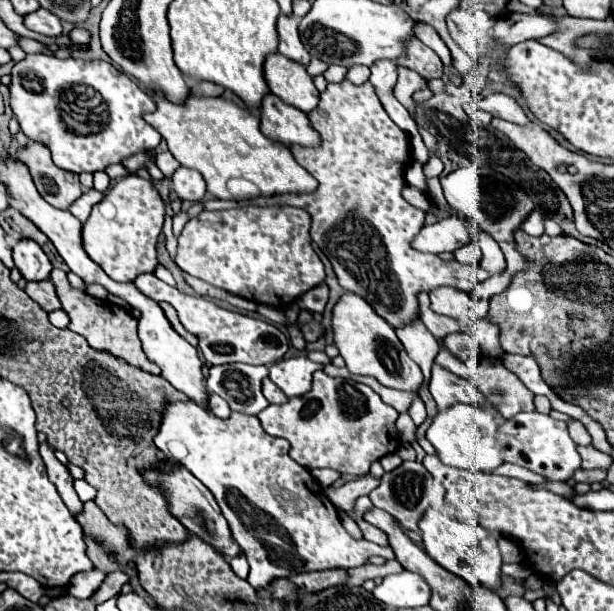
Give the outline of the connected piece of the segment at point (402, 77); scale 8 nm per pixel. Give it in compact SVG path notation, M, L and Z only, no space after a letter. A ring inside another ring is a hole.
M398 67L398 83L394 87L394 97L398 101L400 101L400 97L410 97L414 91L418 91L422 87L426 87L426 83L418 73L414 73L410 69L404 69L404 67Z

